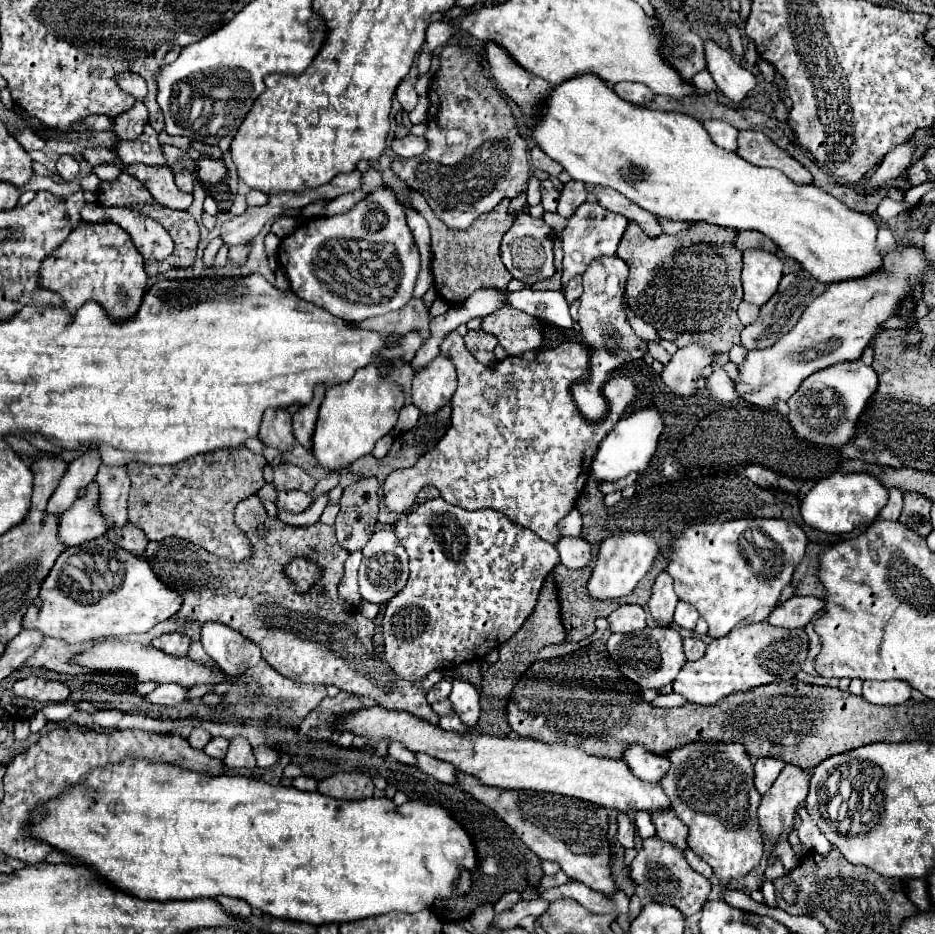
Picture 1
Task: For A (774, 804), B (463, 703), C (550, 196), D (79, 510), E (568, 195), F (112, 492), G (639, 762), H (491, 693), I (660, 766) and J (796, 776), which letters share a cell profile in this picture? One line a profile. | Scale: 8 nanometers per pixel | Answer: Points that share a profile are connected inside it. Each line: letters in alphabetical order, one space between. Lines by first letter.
A J
B
C
D
E
F
G I
H

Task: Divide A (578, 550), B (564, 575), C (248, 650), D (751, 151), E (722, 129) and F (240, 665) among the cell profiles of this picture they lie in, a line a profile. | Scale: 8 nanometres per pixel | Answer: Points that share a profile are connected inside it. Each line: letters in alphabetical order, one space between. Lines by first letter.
A
B
C F
D
E

